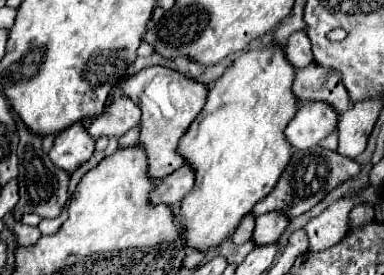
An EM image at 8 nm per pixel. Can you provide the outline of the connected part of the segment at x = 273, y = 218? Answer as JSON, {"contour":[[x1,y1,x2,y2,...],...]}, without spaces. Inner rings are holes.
{"contour":[[282,211,260,215,260,217,256,217,256,229,254,229,252,241,256,243,256,247,276,243,278,237,282,235,282,231,286,229,286,225,288,225,288,219]]}

